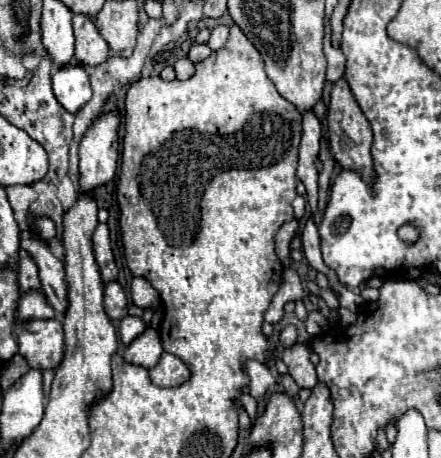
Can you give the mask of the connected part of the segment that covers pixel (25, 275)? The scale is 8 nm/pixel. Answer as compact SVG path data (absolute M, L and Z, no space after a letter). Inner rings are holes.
M18 258L16 272L18 272L18 288L20 288L20 292L24 292L24 290L38 290L40 288L38 268L32 262L32 258Z

